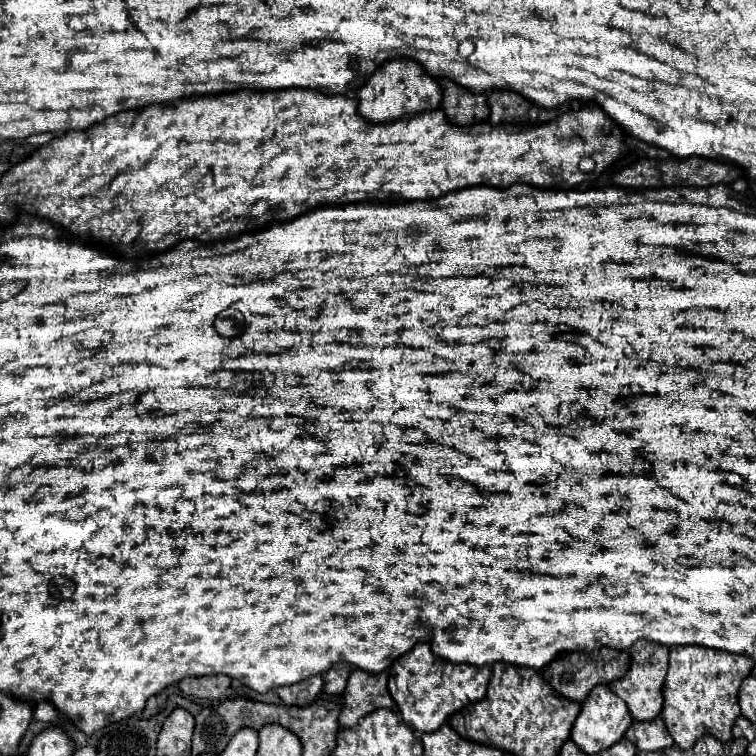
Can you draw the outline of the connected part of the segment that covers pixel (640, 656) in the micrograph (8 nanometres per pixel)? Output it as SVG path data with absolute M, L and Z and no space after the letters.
M640 639L630 649L636 649L636 651L632 651L630 671L622 679L616 679L614 683L610 683L610 689L620 699L624 699L624 703L628 705L628 709L636 721L652 721L660 715L662 703L664 703L662 687L664 687L664 679L666 679L666 671L668 671L668 647L654 643L654 641Z

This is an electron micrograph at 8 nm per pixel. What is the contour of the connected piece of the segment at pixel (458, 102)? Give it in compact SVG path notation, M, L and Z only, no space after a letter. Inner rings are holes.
M444 77L438 79L438 85L444 91L440 109L446 113L450 123L468 125L468 123L480 123L482 119L488 119L490 107L486 103L486 93L474 93Z

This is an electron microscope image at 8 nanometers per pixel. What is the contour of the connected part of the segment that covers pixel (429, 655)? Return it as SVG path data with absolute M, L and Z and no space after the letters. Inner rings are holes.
M418 643L414 649L392 663L388 691L398 705L402 719L412 731L432 733L442 727L450 715L474 701L480 701L486 695L491 675L492 669L488 666L454 665L436 657L426 643Z

